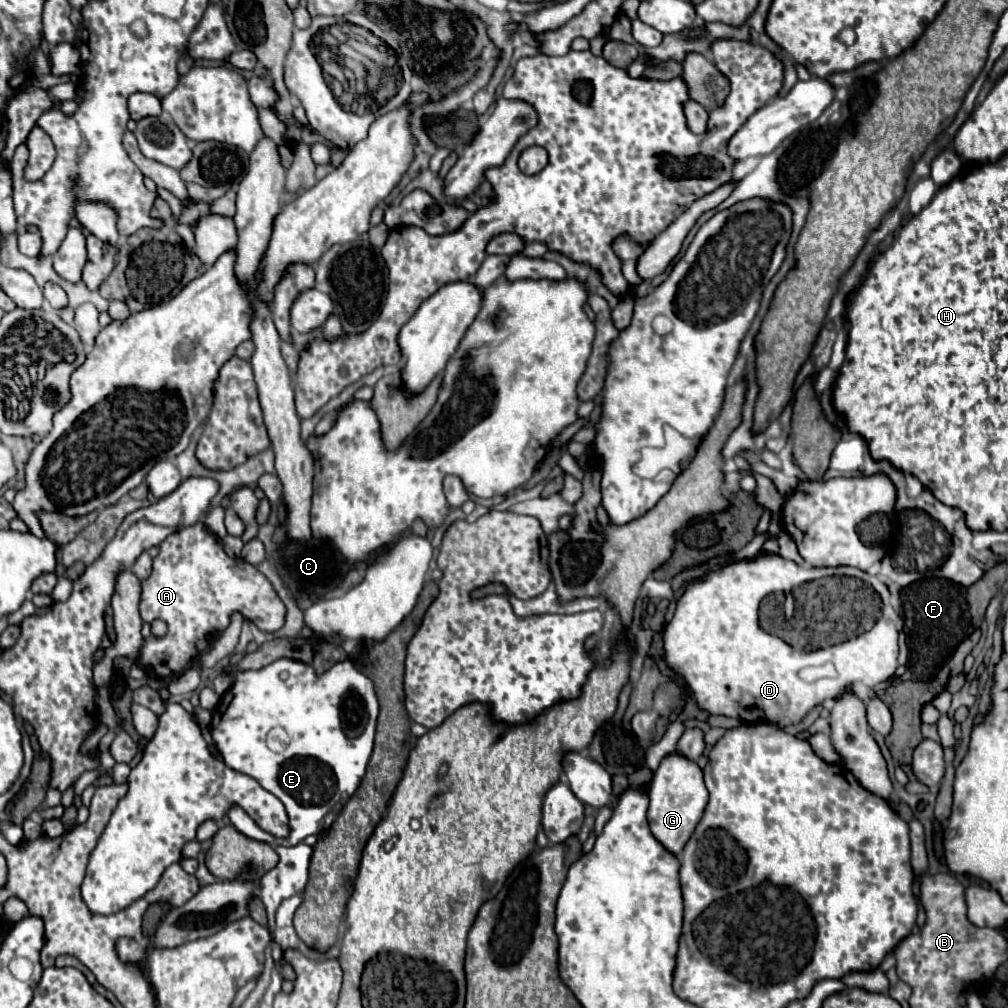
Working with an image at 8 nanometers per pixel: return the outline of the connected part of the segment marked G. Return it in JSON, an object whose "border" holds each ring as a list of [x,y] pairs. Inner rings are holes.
{"border":[[[671,752],[661,760],[659,768],[653,774],[653,780],[649,784],[649,800],[651,802],[647,810],[647,820],[651,832],[669,852],[677,856],[683,850],[685,842],[691,838],[709,800],[707,788],[703,784],[703,770],[699,768],[697,762],[677,752]]]}

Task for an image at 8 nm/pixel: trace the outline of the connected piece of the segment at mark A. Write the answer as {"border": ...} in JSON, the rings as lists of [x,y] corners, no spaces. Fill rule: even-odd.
{"border":[[[197,522],[193,526],[181,528],[167,536],[161,546],[159,554],[153,558],[153,572],[147,580],[143,580],[143,594],[139,602],[139,612],[143,620],[143,646],[139,652],[139,662],[145,668],[145,672],[163,682],[171,682],[173,678],[181,676],[185,670],[191,668],[193,660],[199,656],[199,652],[205,650],[205,640],[211,640],[213,636],[219,636],[229,626],[229,616],[237,610],[243,614],[245,620],[253,622],[263,632],[275,632],[285,624],[287,608],[277,596],[273,584],[257,570],[257,566],[245,562],[243,558],[231,558],[225,554],[223,542],[213,536],[203,522]],[[159,618],[167,622],[167,634],[163,638],[155,638],[149,632],[149,624]]]}

